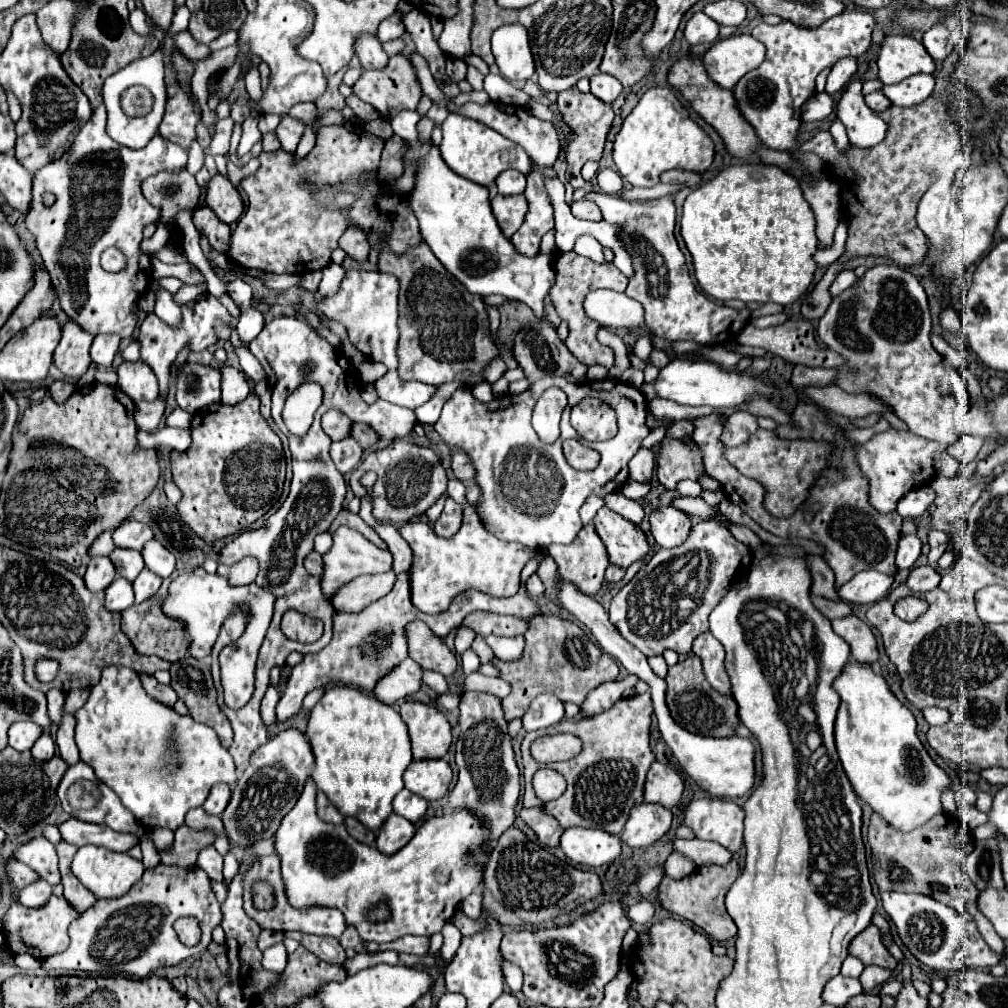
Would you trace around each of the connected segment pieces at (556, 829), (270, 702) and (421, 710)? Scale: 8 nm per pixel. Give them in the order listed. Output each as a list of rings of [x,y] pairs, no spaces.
[[[534,807],[534,809],[522,809],[520,817],[528,823],[528,827],[534,829],[534,833],[540,839],[540,845],[544,847],[558,847],[560,837],[562,837],[562,827],[560,823],[548,815],[542,807]]]
[[[268,689],[264,699],[262,699],[262,707],[260,707],[260,715],[262,715],[262,723],[264,727],[270,727],[276,723],[276,703],[278,703],[280,691],[278,689]]]
[[[404,701],[400,715],[408,725],[414,759],[444,757],[450,747],[450,723],[434,705],[420,701]]]

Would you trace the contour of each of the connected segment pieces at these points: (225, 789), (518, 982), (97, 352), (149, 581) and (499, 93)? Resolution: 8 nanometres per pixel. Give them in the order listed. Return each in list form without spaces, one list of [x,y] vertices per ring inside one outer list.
[[[226,783],[214,785],[212,791],[210,791],[210,795],[208,795],[208,799],[206,799],[206,803],[204,803],[206,813],[220,815],[226,809],[226,803],[230,801],[230,793],[232,793],[230,785],[226,785]]]
[[[504,961],[504,977],[506,977],[506,985],[512,993],[522,989],[522,971],[520,971],[520,967]]]
[[[98,335],[94,337],[94,343],[90,347],[90,357],[96,365],[100,367],[110,367],[116,351],[120,345],[120,337],[118,335]]]
[[[144,569],[136,579],[134,579],[134,593],[136,593],[136,603],[142,603],[150,599],[152,595],[158,593],[162,585],[162,577],[154,575],[150,569]]]
[[[492,73],[486,75],[484,91],[492,101],[506,103],[506,105],[526,105],[530,101],[530,97],[522,89],[512,87],[510,81],[506,81],[502,75],[492,75]]]

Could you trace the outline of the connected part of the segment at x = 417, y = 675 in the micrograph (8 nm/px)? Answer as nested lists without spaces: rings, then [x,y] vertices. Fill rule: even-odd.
[[[406,659],[398,667],[394,667],[384,679],[378,681],[374,695],[382,703],[394,707],[396,701],[404,699],[408,693],[416,693],[420,687],[422,687],[422,667],[412,659]]]

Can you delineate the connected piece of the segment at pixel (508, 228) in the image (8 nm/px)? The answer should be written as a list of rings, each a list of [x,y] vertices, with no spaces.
[[[496,195],[490,201],[490,205],[492,205],[492,213],[494,213],[502,233],[510,239],[524,223],[524,215],[528,211],[526,197],[524,195],[510,195],[510,197]]]

